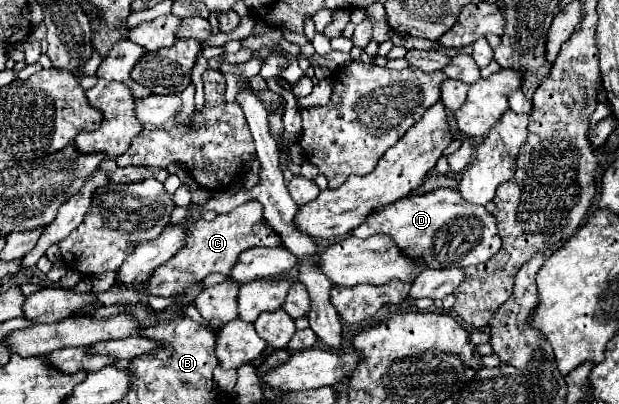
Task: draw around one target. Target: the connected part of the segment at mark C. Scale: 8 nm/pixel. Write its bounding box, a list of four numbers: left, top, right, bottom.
[149,201,281,299]

